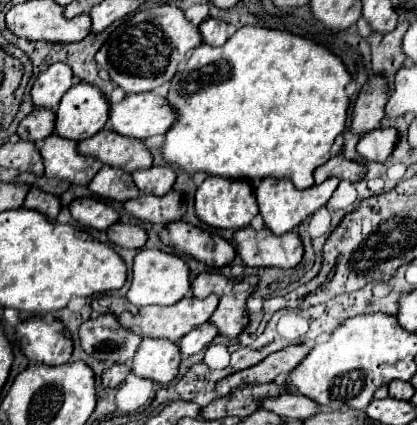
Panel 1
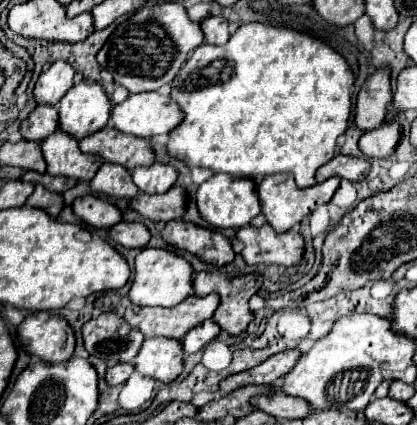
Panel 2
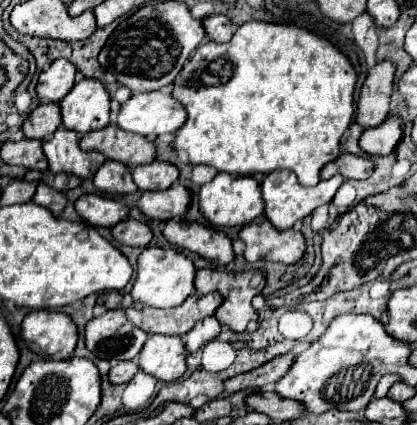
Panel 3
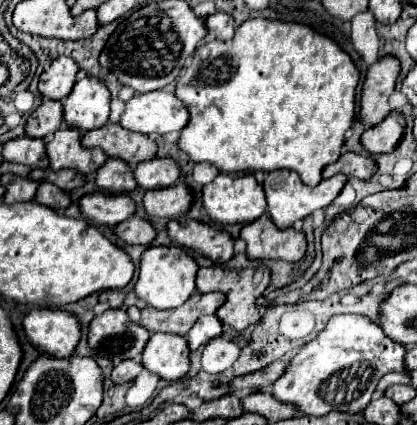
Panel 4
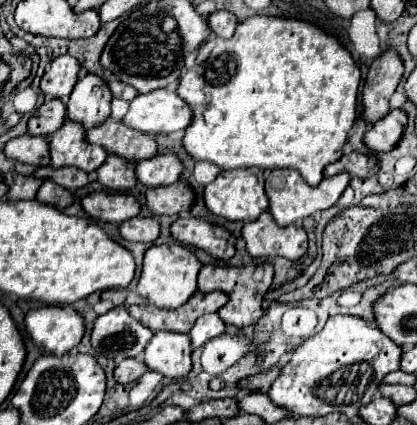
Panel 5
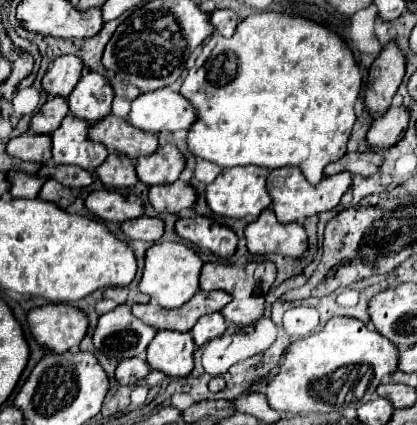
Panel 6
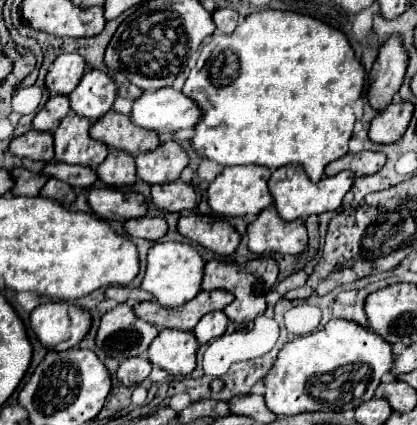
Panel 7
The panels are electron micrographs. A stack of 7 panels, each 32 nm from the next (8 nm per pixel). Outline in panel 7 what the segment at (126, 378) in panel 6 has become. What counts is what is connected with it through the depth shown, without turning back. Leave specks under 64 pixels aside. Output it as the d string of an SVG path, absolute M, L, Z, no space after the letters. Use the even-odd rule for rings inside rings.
M128 358L120 364L116 376L124 386L136 386L148 378L152 364L146 358Z

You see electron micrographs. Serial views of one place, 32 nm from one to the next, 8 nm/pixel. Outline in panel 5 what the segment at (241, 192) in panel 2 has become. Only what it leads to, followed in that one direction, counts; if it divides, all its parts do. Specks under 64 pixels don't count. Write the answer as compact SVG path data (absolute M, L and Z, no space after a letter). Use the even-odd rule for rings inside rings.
M238 168L234 172L220 172L216 180L204 188L204 204L212 216L222 218L222 220L232 220L232 222L256 220L268 208L262 170Z

